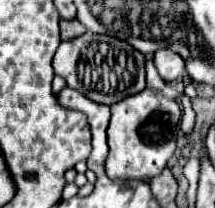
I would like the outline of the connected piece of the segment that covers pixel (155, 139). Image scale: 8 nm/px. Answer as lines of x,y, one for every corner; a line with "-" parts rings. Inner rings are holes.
146,88
110,106
112,118
108,126
110,154
106,158
106,176
110,180
150,180
166,166
166,160
176,150
176,130
180,124
180,106
176,100

